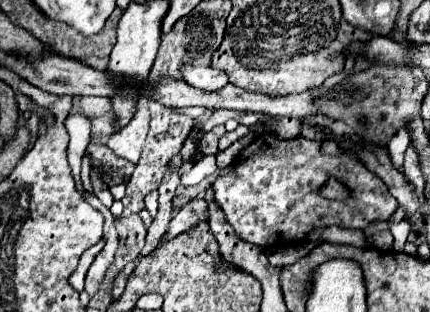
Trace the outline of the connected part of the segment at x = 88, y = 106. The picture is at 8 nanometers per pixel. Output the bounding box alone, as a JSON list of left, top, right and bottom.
[79,96,112,115]

